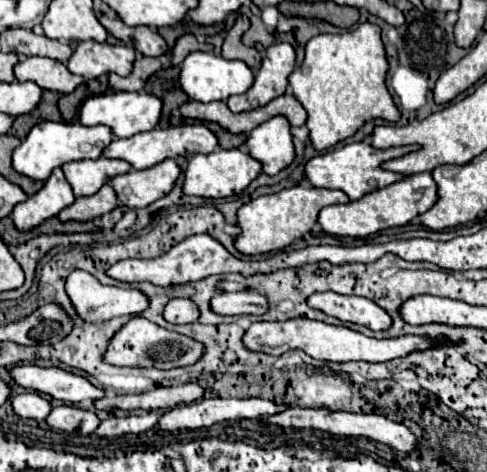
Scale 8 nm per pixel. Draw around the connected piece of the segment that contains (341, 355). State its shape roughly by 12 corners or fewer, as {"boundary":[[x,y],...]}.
{"boundary":[[289,319],[251,323],[243,345],[313,359],[383,363],[429,337],[371,339],[347,327]]}

